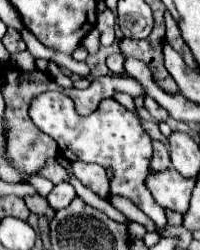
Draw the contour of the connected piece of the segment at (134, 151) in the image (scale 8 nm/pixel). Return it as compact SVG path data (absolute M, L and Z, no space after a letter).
M46 91L31 101L29 115L41 131L45 131L57 141L61 157L65 157L67 161L97 163L105 169L111 169L113 171L113 177L109 179L111 195L131 199L151 221L155 221L157 227L167 225L165 209L155 203L151 191L145 187L153 149L151 137L141 127L141 119L135 111L127 111L115 99L103 99L95 113L91 113L89 117L81 117L75 113L74 103L69 97L58 91Z

